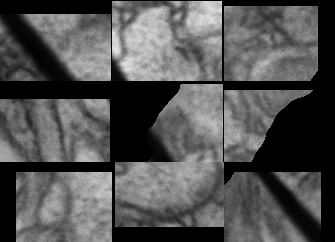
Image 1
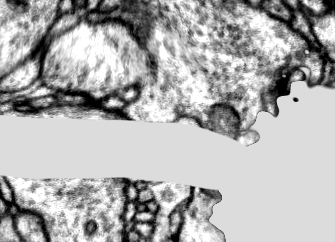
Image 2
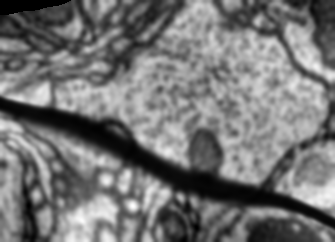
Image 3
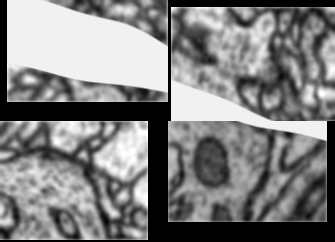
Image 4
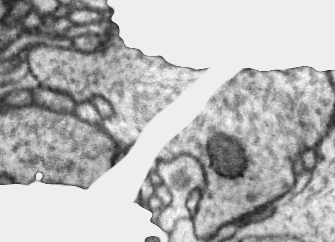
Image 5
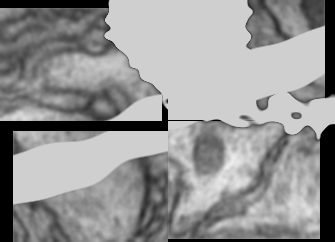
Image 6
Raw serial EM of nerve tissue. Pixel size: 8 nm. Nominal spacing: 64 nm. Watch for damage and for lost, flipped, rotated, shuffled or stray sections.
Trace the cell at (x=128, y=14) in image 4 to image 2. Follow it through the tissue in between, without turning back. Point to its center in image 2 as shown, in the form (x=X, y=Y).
(x=94, y=0)

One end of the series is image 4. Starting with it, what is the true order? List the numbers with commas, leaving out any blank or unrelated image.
4, 1, 2, 5, 6, 3

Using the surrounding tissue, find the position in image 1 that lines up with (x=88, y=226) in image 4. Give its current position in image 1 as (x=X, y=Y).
(x=217, y=126)

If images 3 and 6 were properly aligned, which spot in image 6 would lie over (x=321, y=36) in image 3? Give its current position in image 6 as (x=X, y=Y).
(x=308, y=8)

